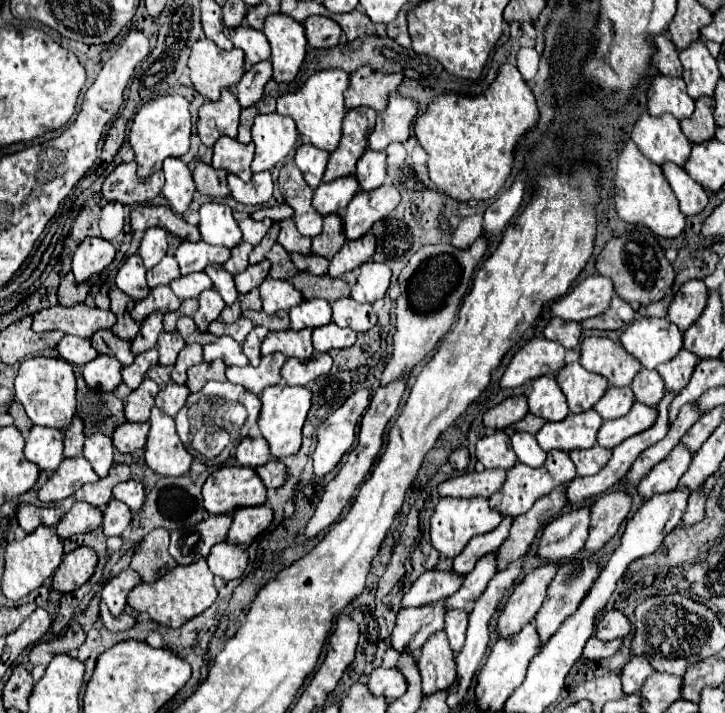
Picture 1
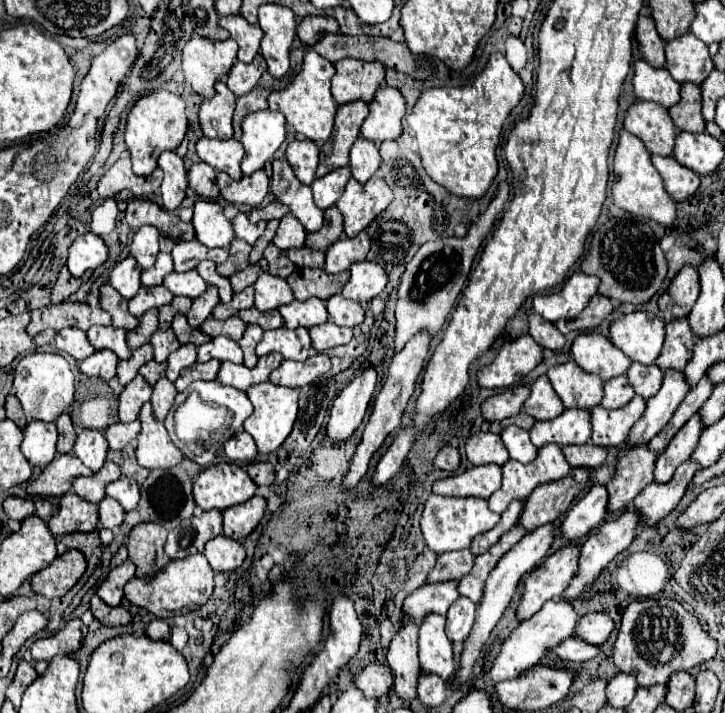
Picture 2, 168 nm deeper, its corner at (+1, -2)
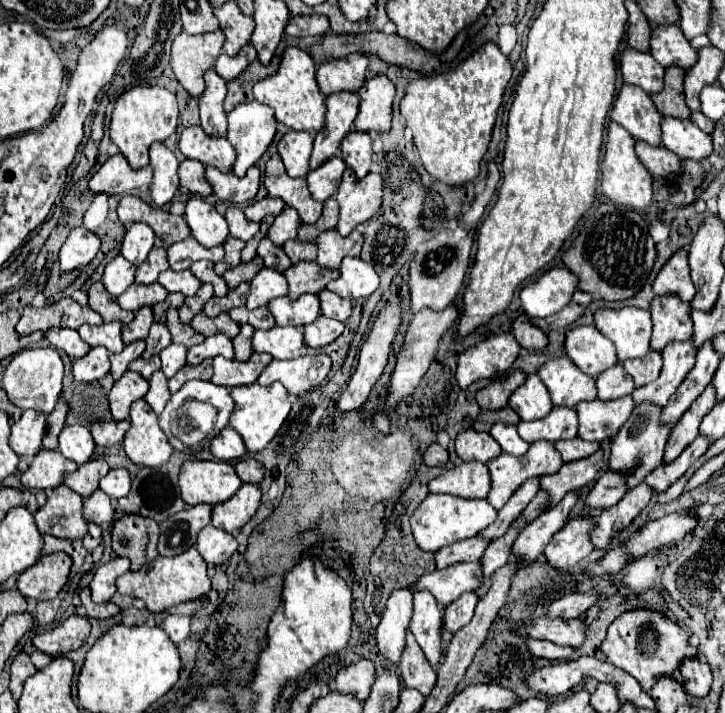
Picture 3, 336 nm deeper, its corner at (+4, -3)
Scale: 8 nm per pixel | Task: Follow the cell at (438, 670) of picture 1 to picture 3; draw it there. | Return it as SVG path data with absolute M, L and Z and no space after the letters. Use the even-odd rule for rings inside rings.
M429 591L415 593L415 607L413 607L413 619L409 629L415 635L419 647L423 649L427 661L433 667L439 667L445 651L443 629L441 629L441 609Z

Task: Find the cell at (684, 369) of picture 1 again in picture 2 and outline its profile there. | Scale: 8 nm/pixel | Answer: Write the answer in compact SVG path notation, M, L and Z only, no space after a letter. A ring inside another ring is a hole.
M674 318L666 322L666 338L656 364L662 370L668 370L668 368L684 370L686 362L690 360L694 342L696 342L696 336L690 330L688 318Z

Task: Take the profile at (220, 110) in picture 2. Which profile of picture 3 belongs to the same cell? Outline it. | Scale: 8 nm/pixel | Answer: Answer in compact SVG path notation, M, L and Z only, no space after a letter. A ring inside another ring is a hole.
M209 69L205 73L205 91L199 97L199 113L201 113L201 127L211 137L225 137L227 135L227 115L223 111L223 101L227 95L227 83Z

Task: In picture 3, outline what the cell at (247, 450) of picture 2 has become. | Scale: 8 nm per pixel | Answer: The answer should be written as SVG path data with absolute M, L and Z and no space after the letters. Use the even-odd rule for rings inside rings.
M225 427L215 439L211 439L211 453L221 461L233 461L247 453L241 435L233 427Z

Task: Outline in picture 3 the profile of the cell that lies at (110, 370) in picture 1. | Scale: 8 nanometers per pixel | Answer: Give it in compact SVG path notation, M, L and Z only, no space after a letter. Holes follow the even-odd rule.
M93 347L85 357L73 361L73 375L77 381L97 381L109 373L109 351Z

